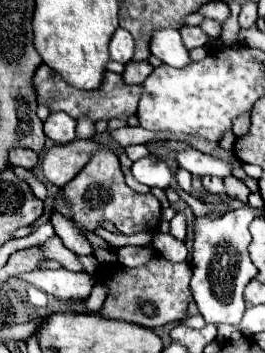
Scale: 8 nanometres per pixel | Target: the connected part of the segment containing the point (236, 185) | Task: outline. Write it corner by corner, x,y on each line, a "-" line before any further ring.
229,176
227,180
225,180
225,188
227,188
227,196
229,198
239,198
243,204
247,204
247,196
249,196
249,188
245,186
245,182
243,180
239,180
239,178
235,178
235,176

